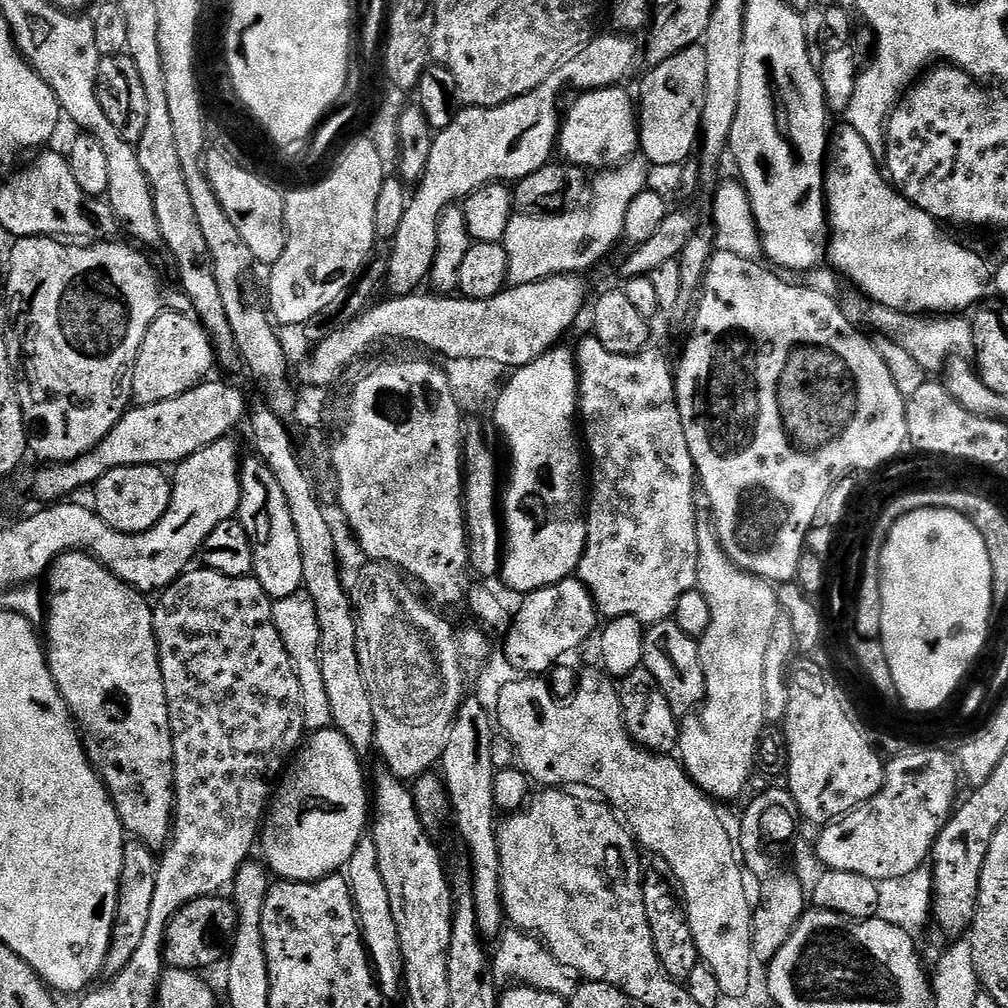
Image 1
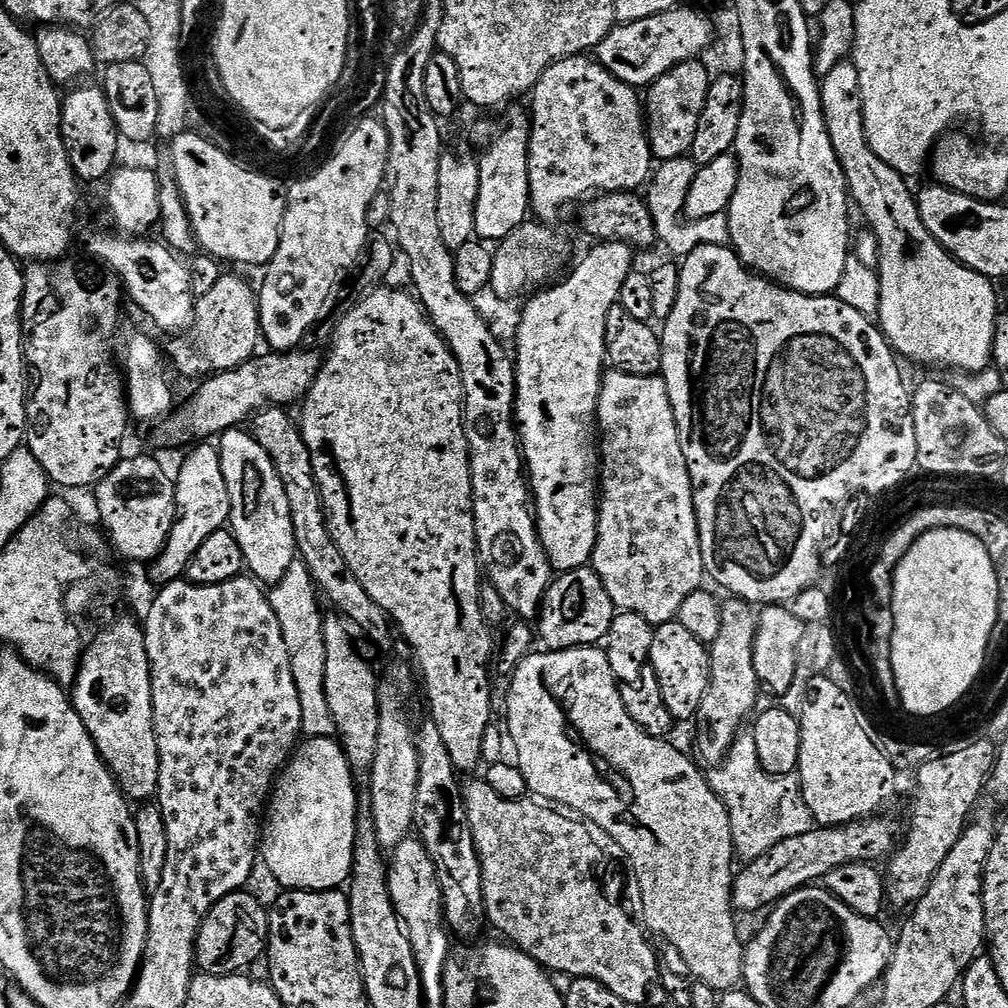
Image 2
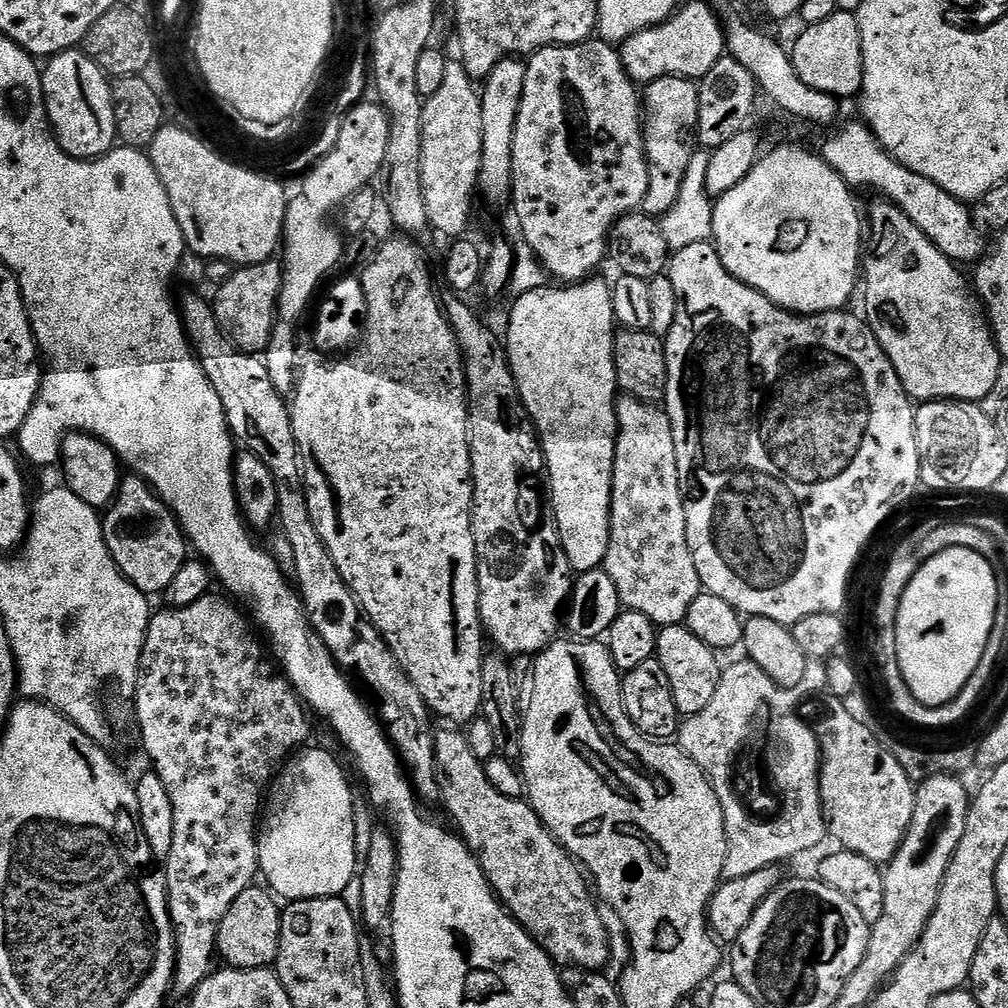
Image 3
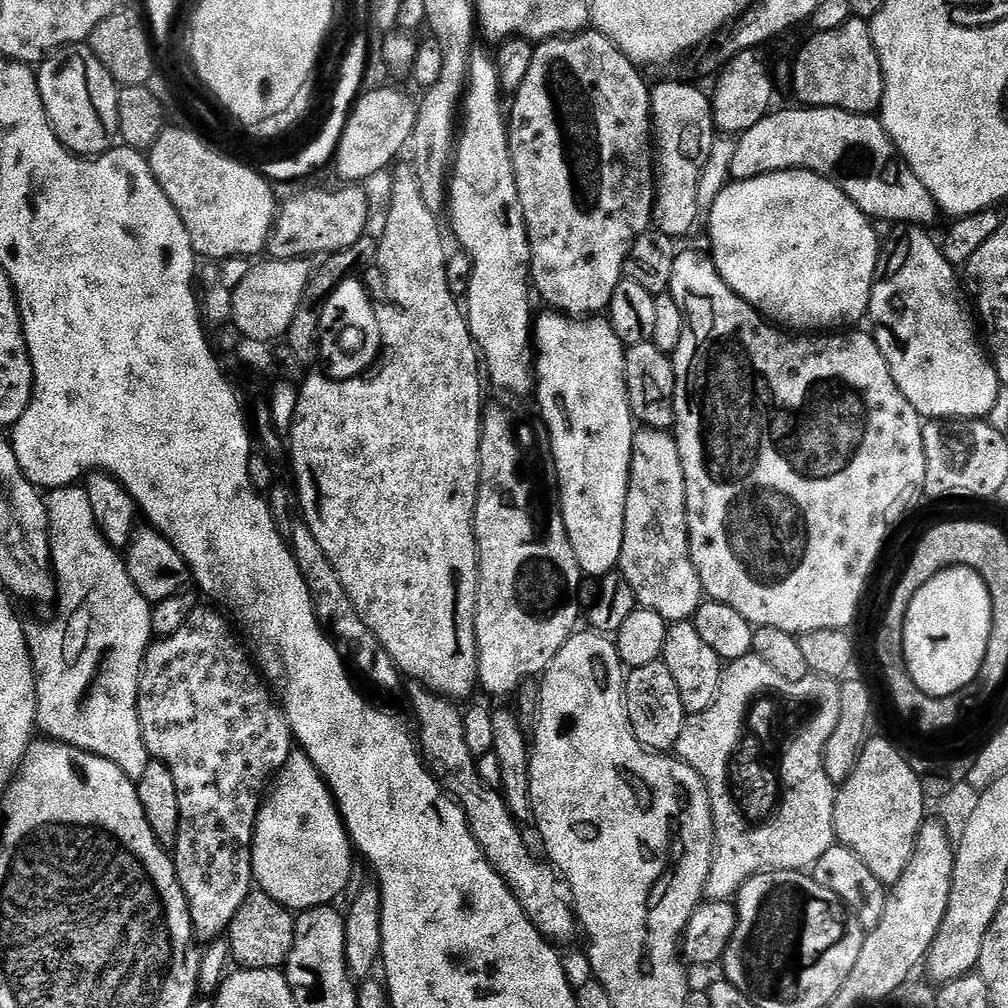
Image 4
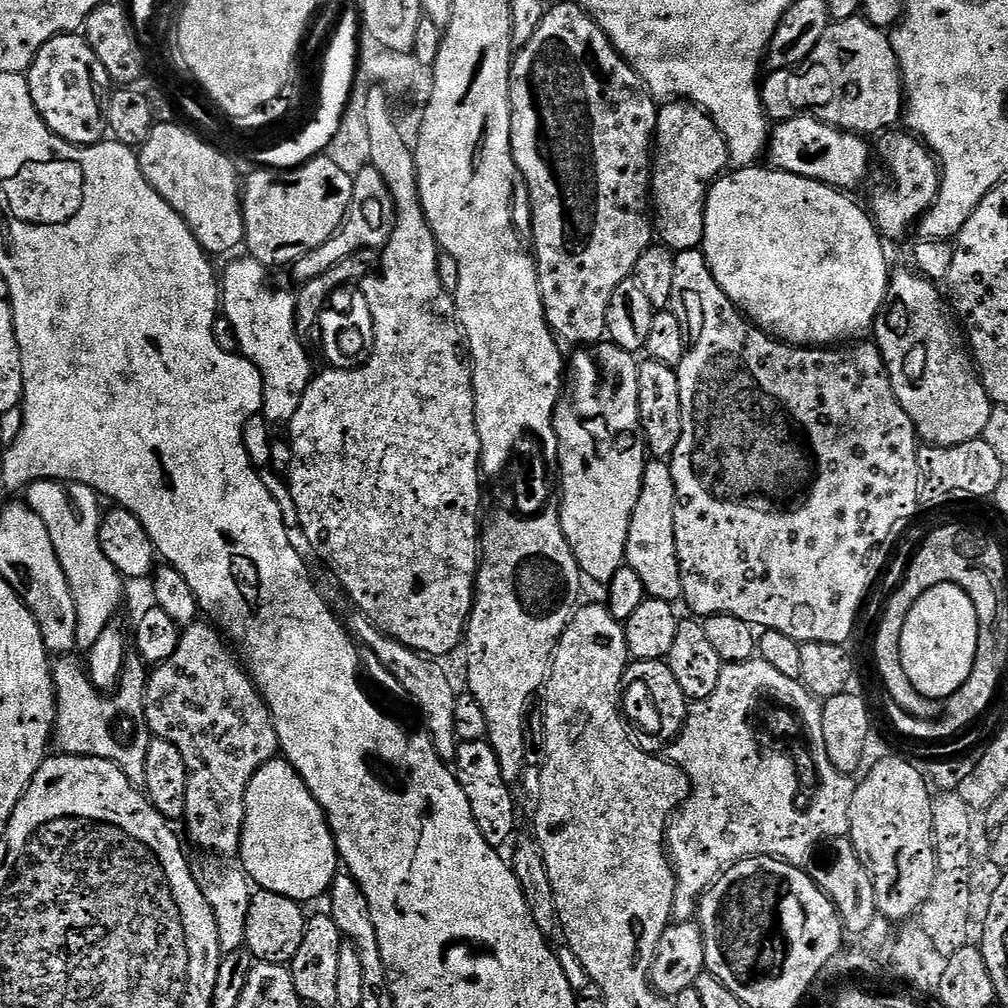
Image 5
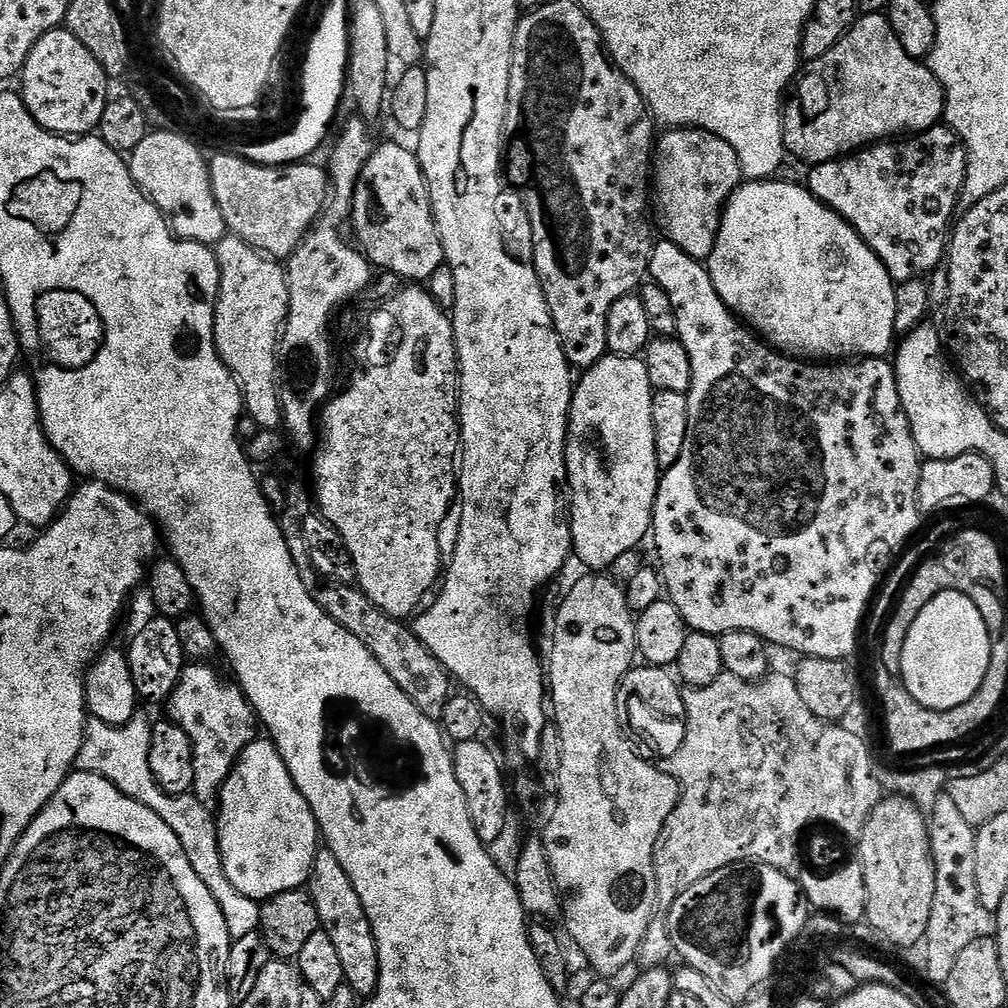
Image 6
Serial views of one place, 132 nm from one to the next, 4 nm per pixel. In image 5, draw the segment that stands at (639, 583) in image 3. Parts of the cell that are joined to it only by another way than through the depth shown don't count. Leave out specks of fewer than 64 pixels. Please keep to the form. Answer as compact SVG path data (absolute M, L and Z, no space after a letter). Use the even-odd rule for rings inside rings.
M660 458L649 459L644 465L644 482L628 531L626 564L634 570L634 574L638 574L638 578L642 578L645 593L654 600L676 602L684 594L680 559L676 553L674 538L676 505L676 487L671 463Z

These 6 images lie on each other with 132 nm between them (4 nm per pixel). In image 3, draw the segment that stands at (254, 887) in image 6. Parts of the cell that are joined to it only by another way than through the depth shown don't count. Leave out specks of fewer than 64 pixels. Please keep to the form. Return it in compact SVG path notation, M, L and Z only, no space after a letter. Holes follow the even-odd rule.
M312 747L297 751L283 765L278 779L271 785L272 801L269 804L267 801L262 827L258 832L259 871L268 879L267 887L277 897L285 896L288 902L323 896L341 897L355 874L355 828L352 821L354 794L348 785L348 776L343 766L326 749Z

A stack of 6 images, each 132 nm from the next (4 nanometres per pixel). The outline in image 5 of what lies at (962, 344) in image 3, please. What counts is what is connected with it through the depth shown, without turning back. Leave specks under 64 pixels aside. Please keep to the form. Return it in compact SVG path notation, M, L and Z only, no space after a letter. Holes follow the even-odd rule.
M916 270L900 272L897 276L895 273L890 280L892 301L874 329L874 340L880 355L884 357L884 366L888 369L888 377L892 379L892 389L900 399L902 410L906 410L912 420L917 437L928 446L952 448L956 444L970 444L983 437L994 405L988 391L984 389L984 383L980 381L979 371L966 347L961 325L951 307L946 306L942 292L940 297L939 290L941 292L933 281Z

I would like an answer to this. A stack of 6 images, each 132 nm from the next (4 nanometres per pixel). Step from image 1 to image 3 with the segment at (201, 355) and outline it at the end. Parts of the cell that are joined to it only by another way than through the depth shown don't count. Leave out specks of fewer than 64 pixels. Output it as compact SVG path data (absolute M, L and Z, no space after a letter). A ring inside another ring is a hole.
M273 258L261 264L249 264L240 266L233 271L226 283L219 285L220 297L215 297L214 307L218 322L224 327L224 332L242 351L260 354L267 349L272 340L272 329L275 328L278 319L278 305L280 303L280 291L284 289L284 269L279 259Z

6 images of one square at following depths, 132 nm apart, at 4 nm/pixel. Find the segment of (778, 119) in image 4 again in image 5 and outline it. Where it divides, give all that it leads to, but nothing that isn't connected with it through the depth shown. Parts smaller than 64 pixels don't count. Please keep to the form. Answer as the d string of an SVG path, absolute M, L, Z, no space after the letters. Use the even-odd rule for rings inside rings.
M795 116L792 120L777 123L770 132L766 149L773 169L820 180L831 188L852 190L868 176L872 168L872 148L863 135L843 132L832 124L823 124L812 116Z

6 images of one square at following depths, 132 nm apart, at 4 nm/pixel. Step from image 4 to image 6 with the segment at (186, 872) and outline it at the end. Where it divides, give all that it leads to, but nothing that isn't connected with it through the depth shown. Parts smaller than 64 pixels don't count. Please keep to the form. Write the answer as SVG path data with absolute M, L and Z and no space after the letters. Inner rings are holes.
M192 662L185 667L178 686L166 705L167 719L182 726L194 750L194 786L192 792L205 801L217 799L232 767L244 755L246 746L257 739L258 717L239 683L223 676L208 662Z

